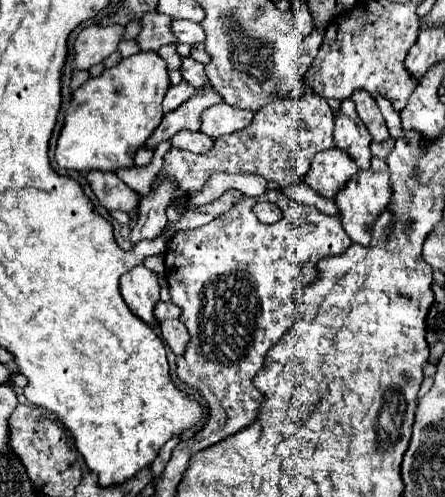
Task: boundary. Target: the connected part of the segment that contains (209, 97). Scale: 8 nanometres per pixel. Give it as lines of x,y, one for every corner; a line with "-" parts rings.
204,86
202,88
204,94
196,94
196,98
190,98
190,102
184,102
182,106
178,106
176,110
168,112
164,116
164,120
160,122
160,126
154,130
154,134
146,140
144,148
148,150
156,150
156,146
168,138
172,138
174,134
178,134
180,130
190,130
190,132
198,132
200,130
200,114
222,102
222,98
210,88

